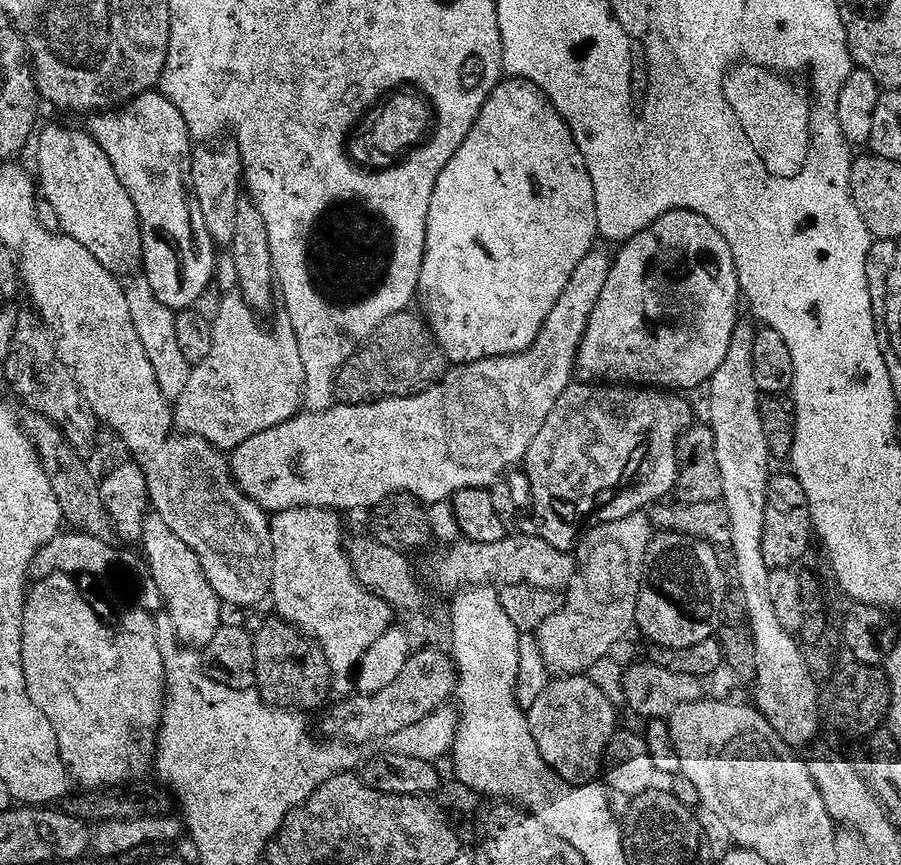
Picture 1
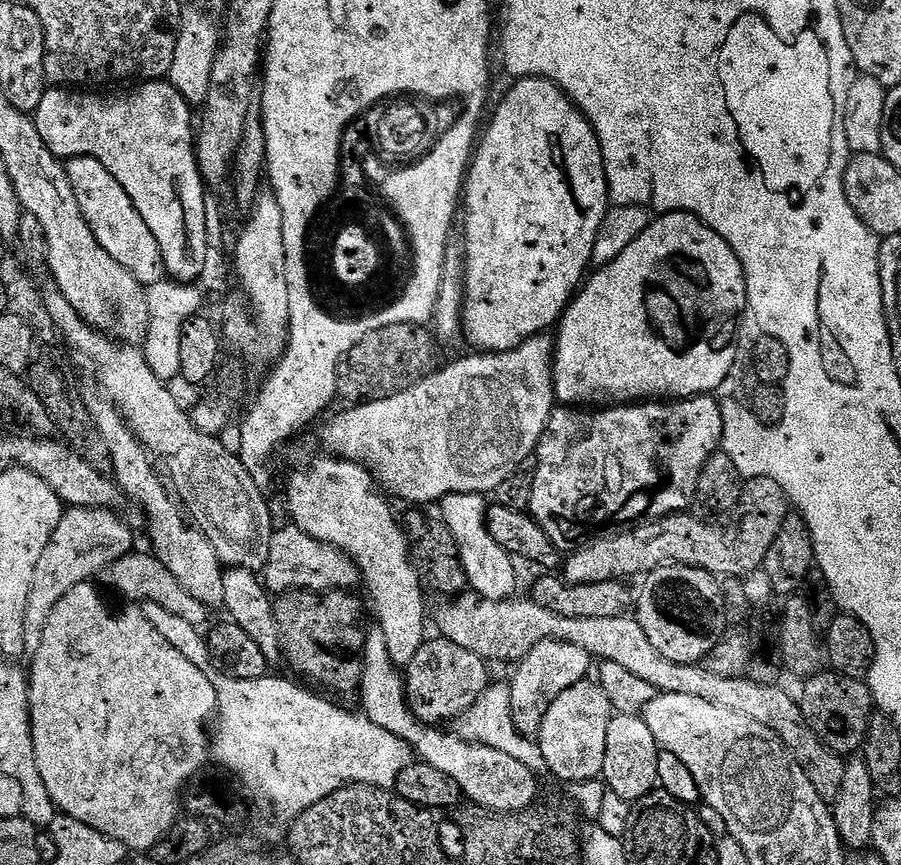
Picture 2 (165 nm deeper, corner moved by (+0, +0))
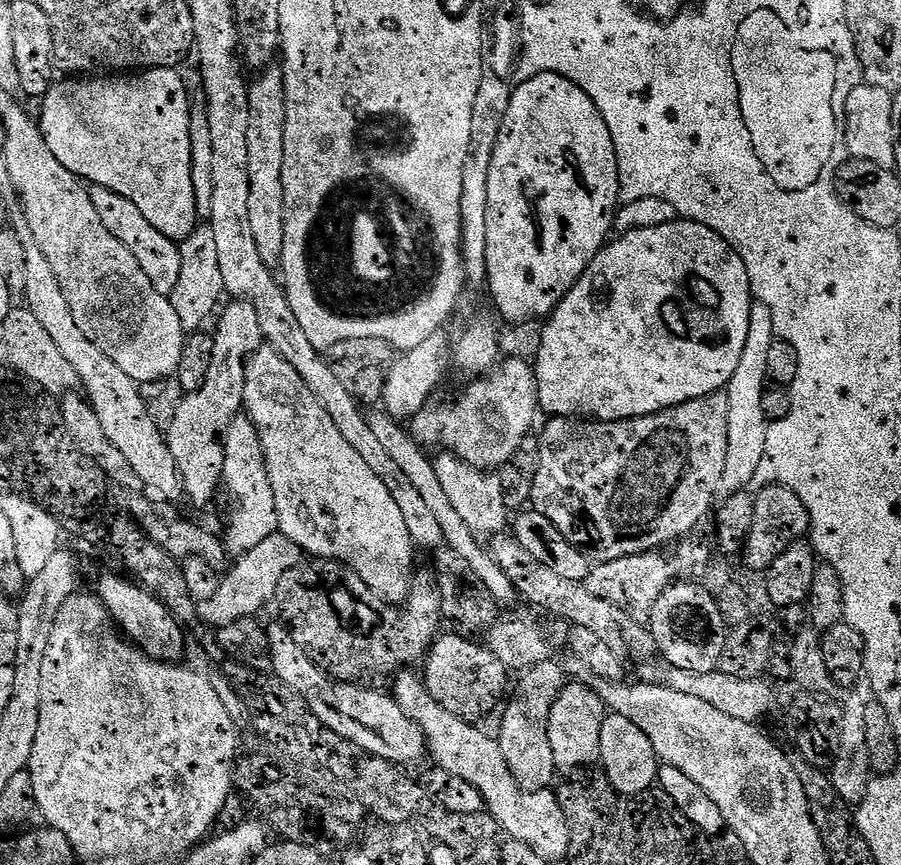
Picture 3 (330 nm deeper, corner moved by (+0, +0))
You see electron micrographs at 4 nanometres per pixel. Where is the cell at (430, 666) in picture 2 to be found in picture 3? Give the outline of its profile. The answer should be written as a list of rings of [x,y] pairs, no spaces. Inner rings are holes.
[[[445,634],[432,657],[423,662],[422,669],[424,685],[430,690],[434,702],[446,706],[450,714],[469,722],[480,722],[496,707],[499,709],[505,699],[504,691],[507,693],[510,688],[509,669],[498,662],[496,655],[483,643],[459,634]]]

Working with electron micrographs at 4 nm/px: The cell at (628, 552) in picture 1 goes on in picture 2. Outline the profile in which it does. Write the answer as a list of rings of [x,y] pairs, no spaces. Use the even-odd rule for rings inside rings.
[[[560,640],[540,642],[534,646],[530,654],[519,661],[518,670],[515,672],[513,680],[510,680],[509,692],[511,694],[512,716],[521,735],[534,734],[536,736],[541,733],[544,717],[548,715],[548,708],[553,704],[555,698],[558,698],[558,695],[562,694],[563,690],[568,690],[570,686],[583,683],[587,679],[586,674],[589,672],[591,664],[594,664],[594,660],[588,651]]]

